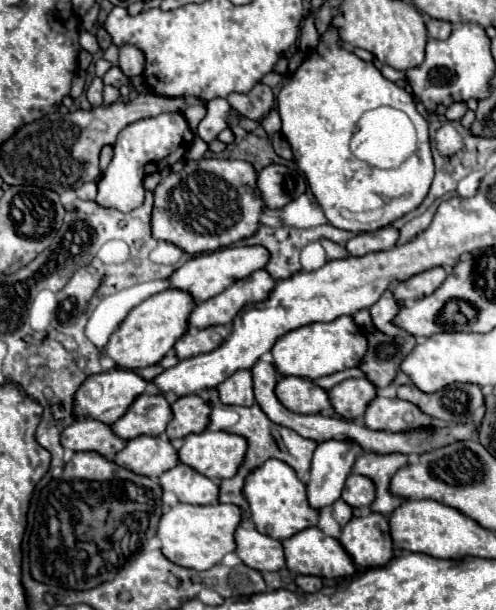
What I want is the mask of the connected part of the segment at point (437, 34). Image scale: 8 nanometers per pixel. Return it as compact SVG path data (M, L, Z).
M424 17L424 21L426 21L428 35L432 39L448 39L450 37L450 31L452 31L452 25L450 23L438 21L438 19L432 19L432 17Z

